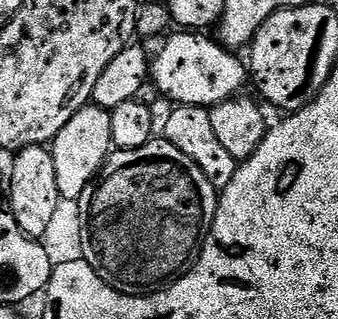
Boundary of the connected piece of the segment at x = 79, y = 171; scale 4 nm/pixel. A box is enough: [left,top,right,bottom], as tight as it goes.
[50,104,112,203]

